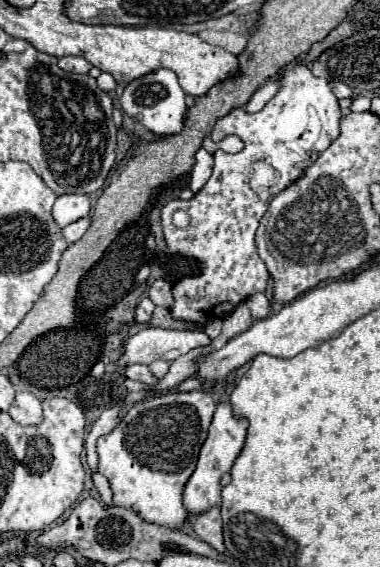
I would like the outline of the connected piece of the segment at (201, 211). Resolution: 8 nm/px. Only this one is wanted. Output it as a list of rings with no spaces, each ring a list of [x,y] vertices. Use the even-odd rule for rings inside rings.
[[[289,64],[275,78],[281,82],[281,88],[261,112],[249,114],[241,106],[219,118],[213,126],[213,142],[235,134],[243,140],[245,148],[237,154],[217,150],[213,154],[213,174],[207,184],[189,200],[171,198],[161,206],[161,224],[169,252],[195,258],[201,264],[197,276],[185,276],[173,284],[175,302],[169,312],[175,320],[207,324],[213,318],[229,316],[253,294],[265,292],[269,272],[255,246],[259,220],[267,212],[269,200],[295,182],[315,162],[317,154],[327,150],[339,136],[341,110],[325,78],[313,76],[305,64]],[[179,208],[191,216],[187,228],[175,228],[171,224],[171,216]]]

